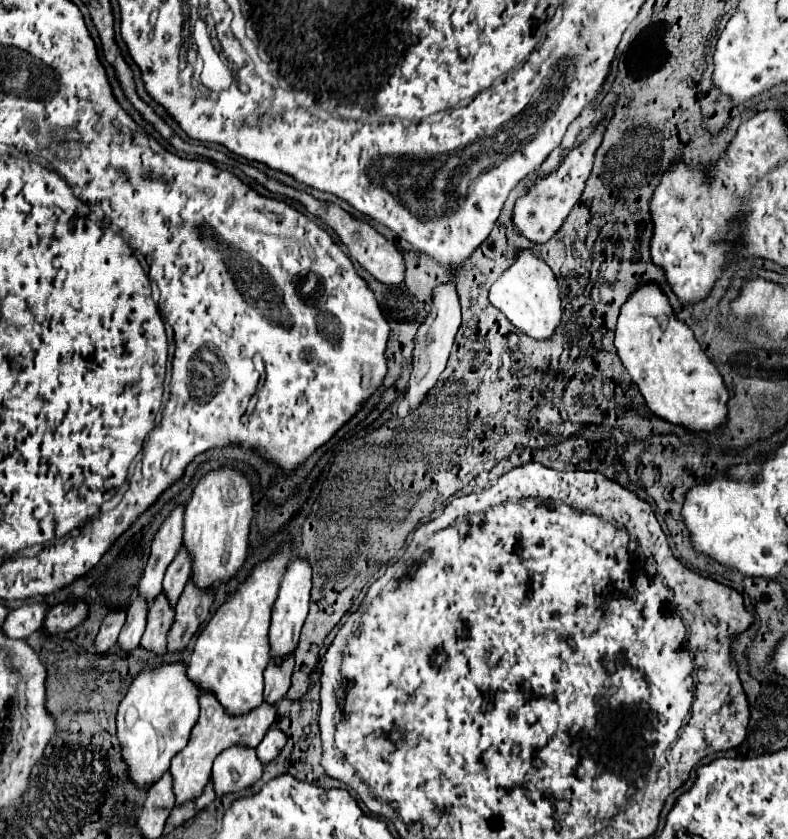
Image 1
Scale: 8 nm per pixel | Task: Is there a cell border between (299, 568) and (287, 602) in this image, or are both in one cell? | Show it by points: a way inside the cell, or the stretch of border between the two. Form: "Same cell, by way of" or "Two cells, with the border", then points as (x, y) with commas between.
Same cell, by way of (292, 585)

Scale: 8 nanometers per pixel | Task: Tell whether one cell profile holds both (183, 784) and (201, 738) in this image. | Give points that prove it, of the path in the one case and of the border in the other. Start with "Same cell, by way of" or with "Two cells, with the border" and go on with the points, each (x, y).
Same cell, by way of (187, 780)

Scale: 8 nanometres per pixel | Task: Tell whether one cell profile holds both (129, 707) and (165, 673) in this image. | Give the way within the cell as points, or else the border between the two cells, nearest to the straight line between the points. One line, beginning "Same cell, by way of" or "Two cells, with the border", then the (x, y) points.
Same cell, by way of (144, 696)

